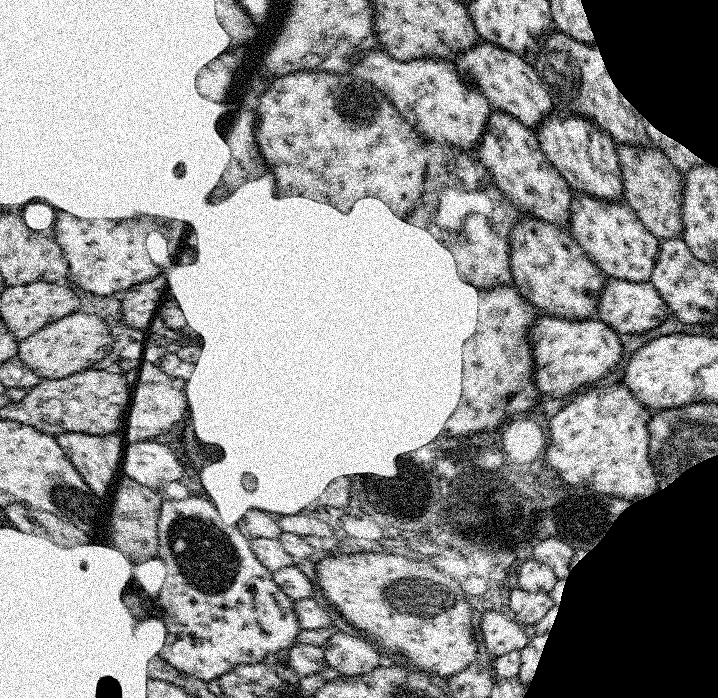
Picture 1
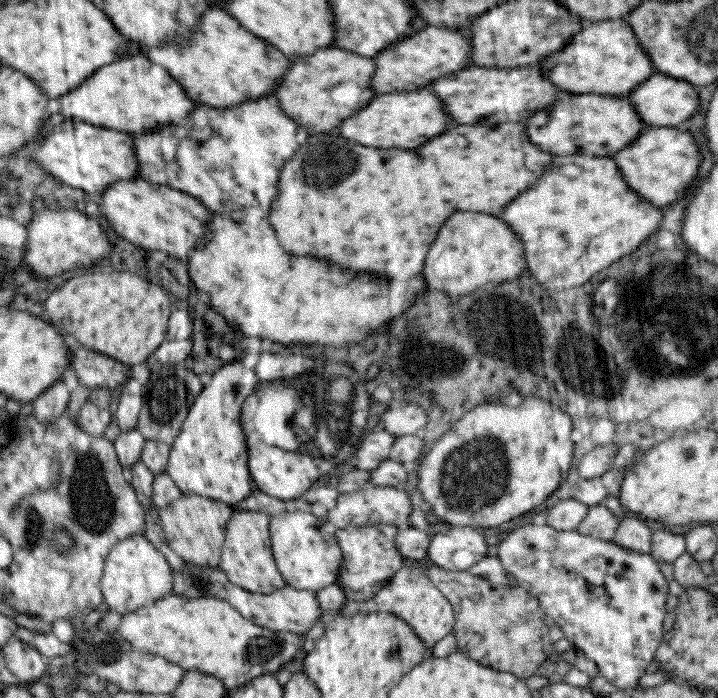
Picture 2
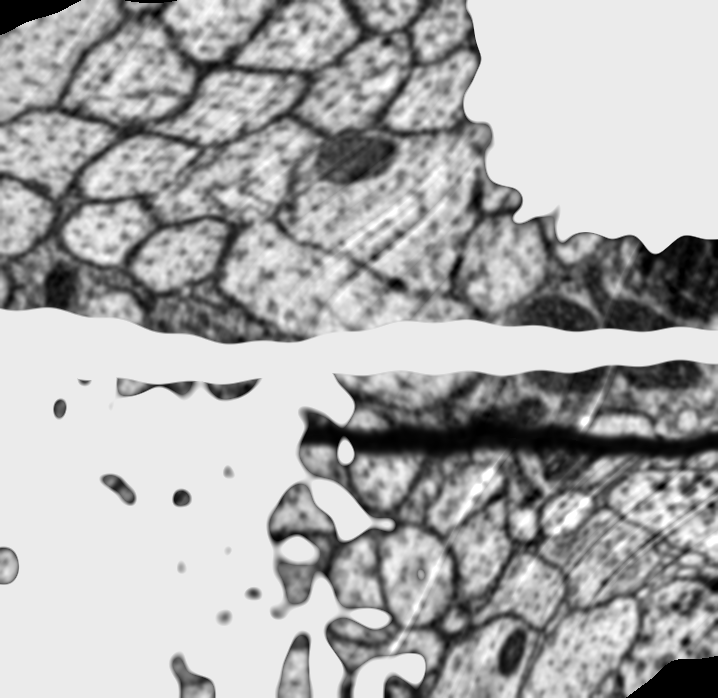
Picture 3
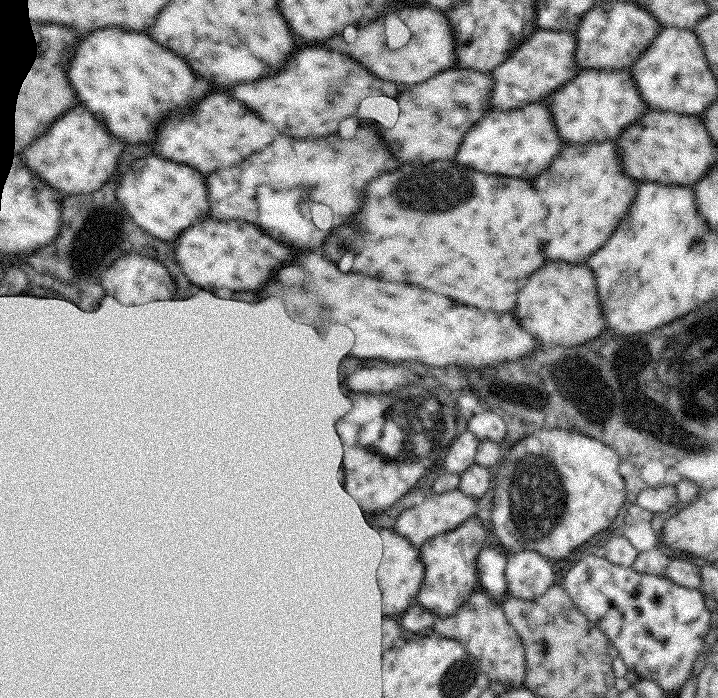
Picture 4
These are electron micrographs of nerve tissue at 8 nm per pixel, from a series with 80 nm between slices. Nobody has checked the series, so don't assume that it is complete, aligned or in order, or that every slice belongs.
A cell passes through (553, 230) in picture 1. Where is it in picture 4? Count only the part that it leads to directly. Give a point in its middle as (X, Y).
(662, 147)

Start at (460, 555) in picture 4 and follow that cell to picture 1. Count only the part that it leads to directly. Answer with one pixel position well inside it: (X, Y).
(81, 401)

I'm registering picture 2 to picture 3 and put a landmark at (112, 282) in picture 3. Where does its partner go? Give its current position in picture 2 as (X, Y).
(93, 210)

